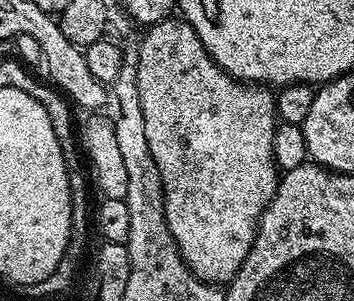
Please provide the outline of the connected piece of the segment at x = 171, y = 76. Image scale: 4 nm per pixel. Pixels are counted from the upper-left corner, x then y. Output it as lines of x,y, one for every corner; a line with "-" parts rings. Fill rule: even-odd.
170,17
162,23
154,23
148,28
145,40
137,47
137,76
139,77
139,101
143,101
143,126
147,132
147,145
151,149
151,157
155,157
155,165
159,165
159,177
165,190
165,220
169,232
176,243
185,263
204,283
228,285
237,276
237,271
249,255
251,245
257,236
257,226
265,206
271,202
277,192
279,168
273,156
273,138
279,122
277,100
268,86
247,83
240,79
232,79
207,53
203,41
195,33
195,29
184,18

